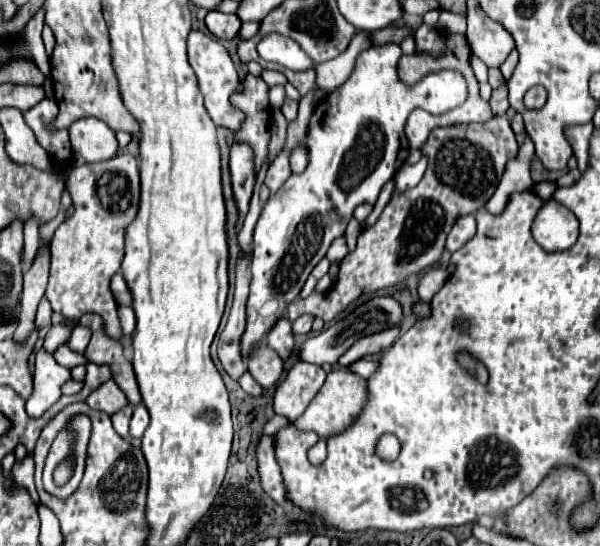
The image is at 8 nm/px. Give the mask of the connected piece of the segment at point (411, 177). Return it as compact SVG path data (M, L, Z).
M425 157L417 163L417 165L403 165L401 171L399 171L399 179L395 181L395 191L397 193L403 193L405 189L411 189L417 185L417 181L423 177L425 173L425 167L427 167L427 161Z

